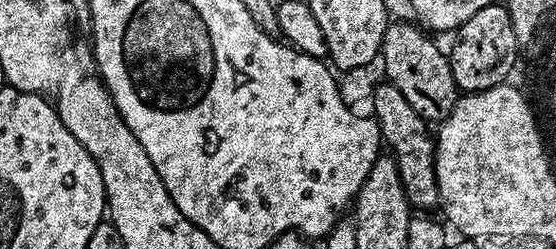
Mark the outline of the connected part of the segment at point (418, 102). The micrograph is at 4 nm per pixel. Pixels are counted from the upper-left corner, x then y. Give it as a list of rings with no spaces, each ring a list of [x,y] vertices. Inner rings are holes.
[[[389,22],[379,58],[382,63],[384,59],[383,78],[394,84],[402,97],[406,97],[414,113],[418,113],[429,124],[436,125],[447,119],[448,114],[455,109],[458,88],[454,81],[451,58],[445,52],[443,55],[439,45],[427,39],[423,30],[420,31],[410,23]]]

